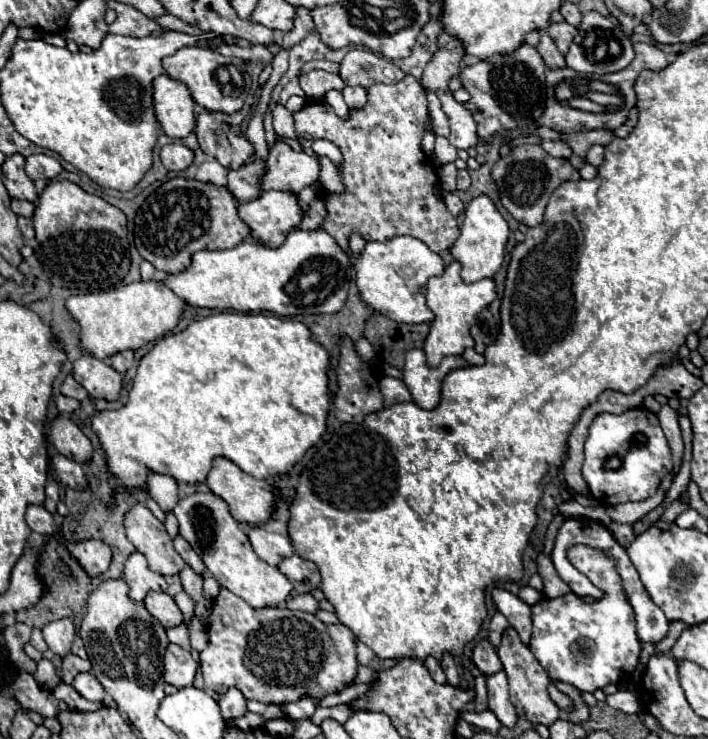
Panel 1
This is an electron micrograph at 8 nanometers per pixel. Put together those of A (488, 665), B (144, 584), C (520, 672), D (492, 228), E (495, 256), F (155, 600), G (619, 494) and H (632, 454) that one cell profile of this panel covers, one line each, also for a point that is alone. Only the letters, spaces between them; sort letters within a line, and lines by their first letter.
A
B
C
D E
F
G H

